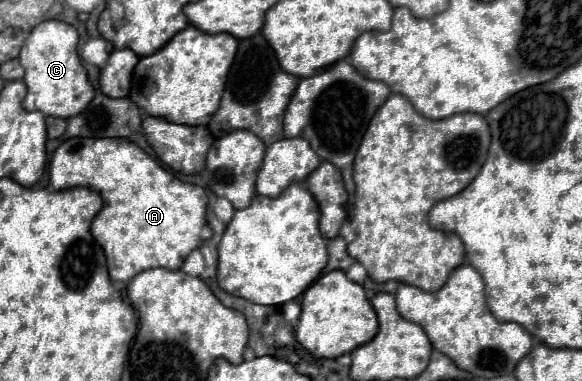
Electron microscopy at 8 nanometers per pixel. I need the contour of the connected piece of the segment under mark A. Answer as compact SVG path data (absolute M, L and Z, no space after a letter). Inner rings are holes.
M94 137L68 139L52 155L50 183L54 189L84 185L102 195L104 207L92 221L92 235L106 253L112 281L130 281L140 271L152 267L180 269L188 253L192 253L200 245L200 231L206 225L206 205L208 205L204 189L180 181L168 169L162 169L134 143L122 139L94 139Z

